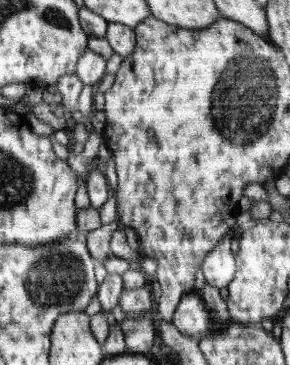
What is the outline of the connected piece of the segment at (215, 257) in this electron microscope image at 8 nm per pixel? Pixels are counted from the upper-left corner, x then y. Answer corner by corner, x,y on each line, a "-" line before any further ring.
230,233
226,234
219,244
206,254
201,265
206,281
218,289
226,287
235,276
235,256
230,250
232,239

